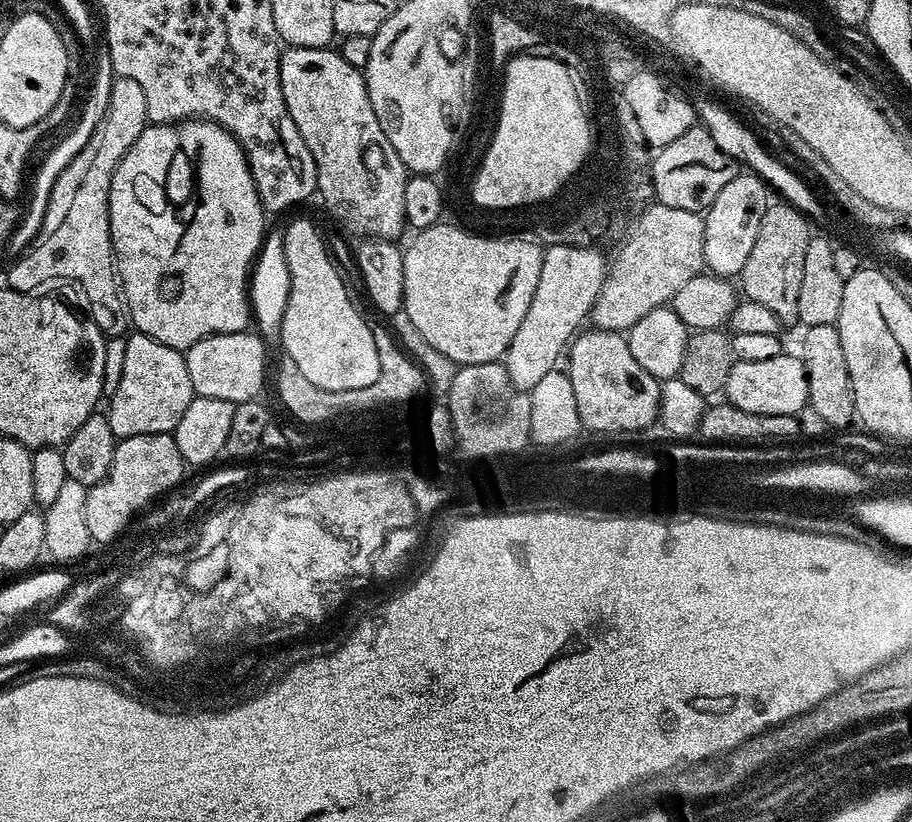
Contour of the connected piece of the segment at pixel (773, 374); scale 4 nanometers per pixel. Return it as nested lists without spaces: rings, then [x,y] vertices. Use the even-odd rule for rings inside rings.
[[[781,354],[763,362],[746,362],[737,359],[731,370],[731,378],[723,390],[727,403],[738,410],[746,410],[759,416],[794,416],[799,417],[803,408],[809,407],[808,394],[810,381],[804,361],[799,355]]]

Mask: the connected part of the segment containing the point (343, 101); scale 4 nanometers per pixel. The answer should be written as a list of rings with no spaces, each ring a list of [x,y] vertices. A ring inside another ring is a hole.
[[[288,46],[280,54],[280,81],[282,98],[286,98],[286,110],[290,110],[290,118],[294,118],[294,126],[298,126],[302,142],[306,142],[314,158],[318,196],[324,199],[325,206],[350,231],[361,232],[364,238],[392,240],[400,231],[405,231],[406,182],[410,173],[402,158],[398,158],[394,146],[390,146],[386,134],[382,134],[382,126],[378,126],[374,106],[370,106],[365,73],[350,66],[350,62],[346,62],[346,58],[342,58],[339,51],[331,47]]]

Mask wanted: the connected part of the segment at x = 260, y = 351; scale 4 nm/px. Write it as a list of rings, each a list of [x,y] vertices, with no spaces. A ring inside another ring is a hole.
[[[245,330],[207,336],[198,342],[194,342],[194,346],[190,346],[186,350],[184,361],[186,362],[186,370],[190,370],[192,391],[196,396],[222,398],[237,405],[244,400],[255,400],[261,395],[259,392],[260,387],[264,384],[264,347],[266,347],[266,344],[263,339],[257,338],[255,335],[252,337],[250,333],[251,331]]]

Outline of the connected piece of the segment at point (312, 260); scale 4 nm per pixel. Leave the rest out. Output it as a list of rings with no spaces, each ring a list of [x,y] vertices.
[[[296,220],[289,228],[283,229],[286,262],[290,270],[290,294],[286,302],[286,314],[282,318],[279,343],[284,344],[284,352],[294,358],[298,370],[314,382],[314,386],[322,386],[322,390],[362,390],[370,386],[380,377],[382,357],[380,344],[372,333],[372,328],[360,317],[358,309],[352,305],[348,297],[348,288],[340,277],[334,261],[328,257],[328,248],[320,237],[320,232],[308,220]]]

